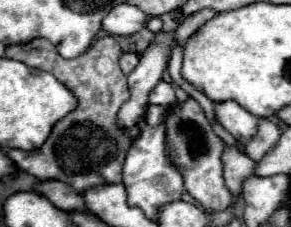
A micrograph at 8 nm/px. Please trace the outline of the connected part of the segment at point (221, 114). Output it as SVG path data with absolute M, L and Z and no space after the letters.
M217 102L215 104L215 116L217 122L239 142L247 142L247 138L251 138L251 134L255 134L255 122L257 118L253 114L249 114L247 110L243 110L237 102Z

